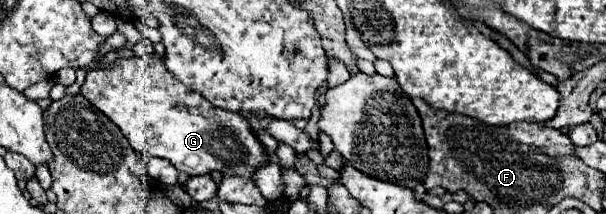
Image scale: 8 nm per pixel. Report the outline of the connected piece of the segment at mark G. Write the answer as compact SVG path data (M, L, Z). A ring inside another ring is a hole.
M131 57L117 59L107 69L93 69L87 73L87 79L81 87L81 95L91 101L99 111L103 111L129 139L133 149L167 159L175 165L177 171L187 175L211 175L213 171L221 175L241 175L253 179L257 169L269 163L269 153L265 145L253 133L249 119L241 113L217 109L205 101L199 93L193 93L189 87L181 85L163 65L163 61L149 61L149 57Z

